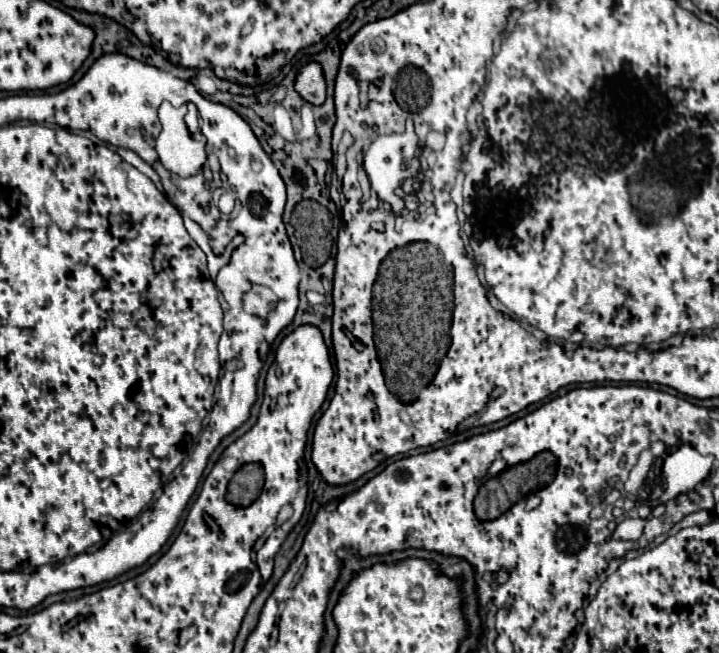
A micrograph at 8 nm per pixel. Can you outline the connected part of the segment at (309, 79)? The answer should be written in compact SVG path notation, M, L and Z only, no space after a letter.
M317 62L307 64L299 74L295 82L295 90L311 104L321 106L325 102L325 80L321 66Z

